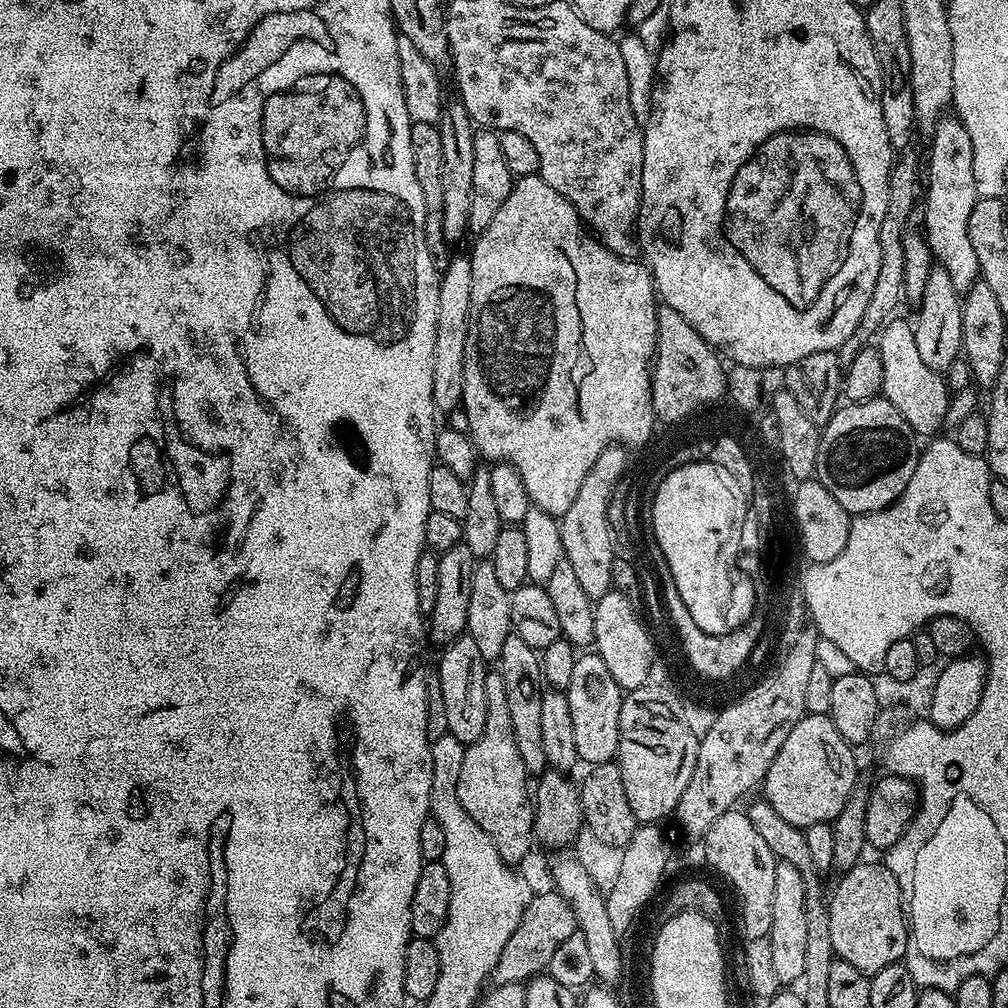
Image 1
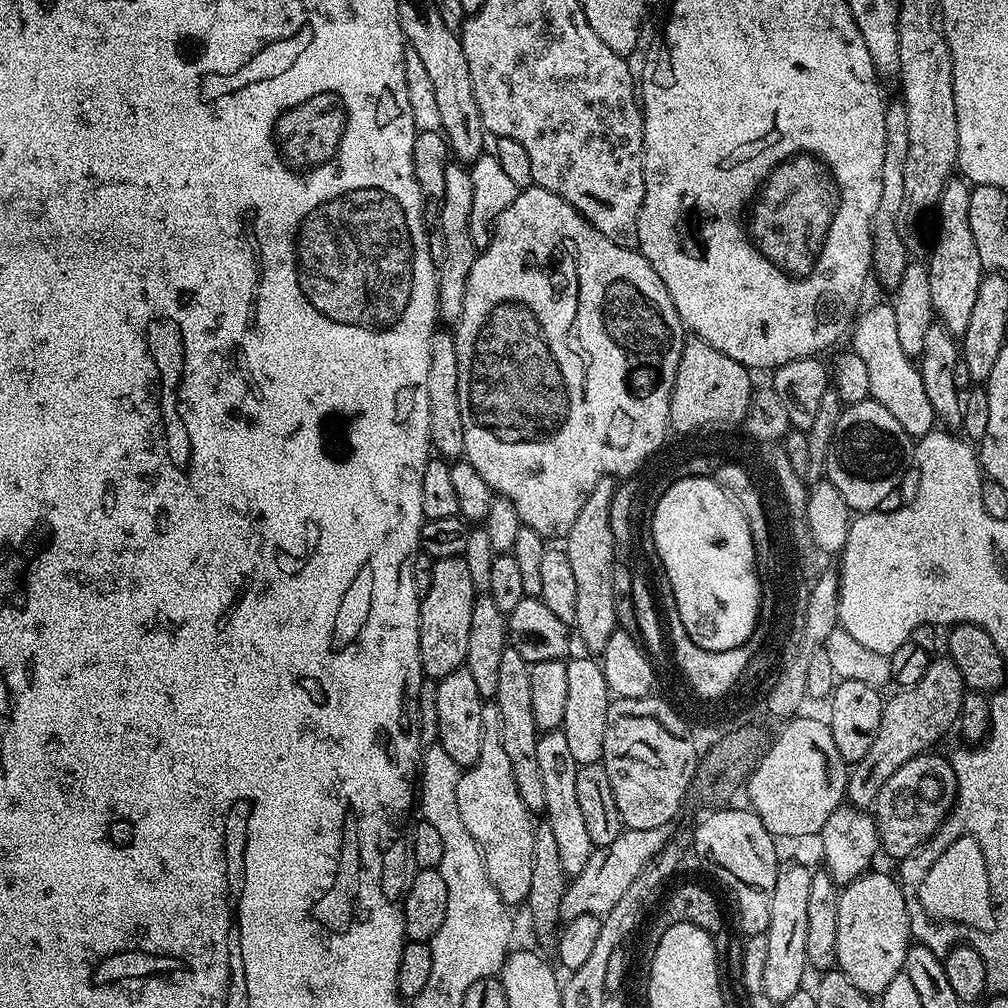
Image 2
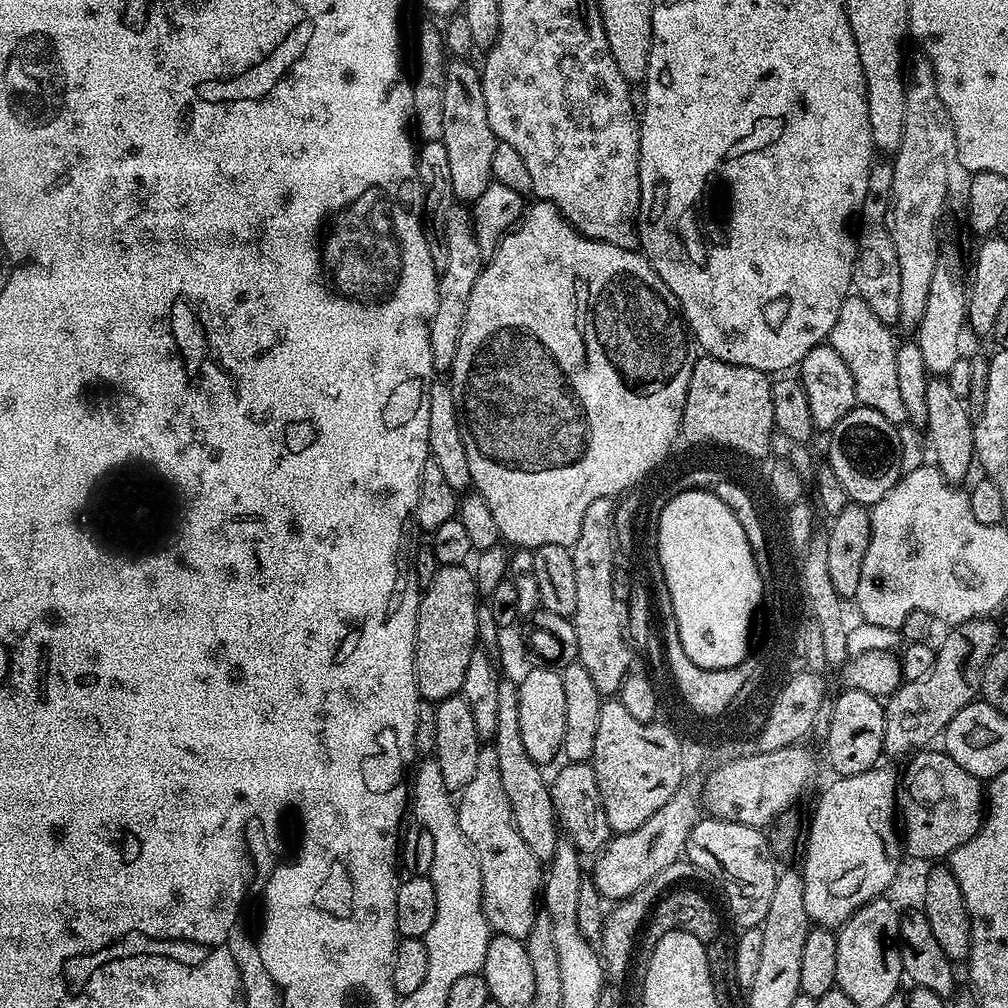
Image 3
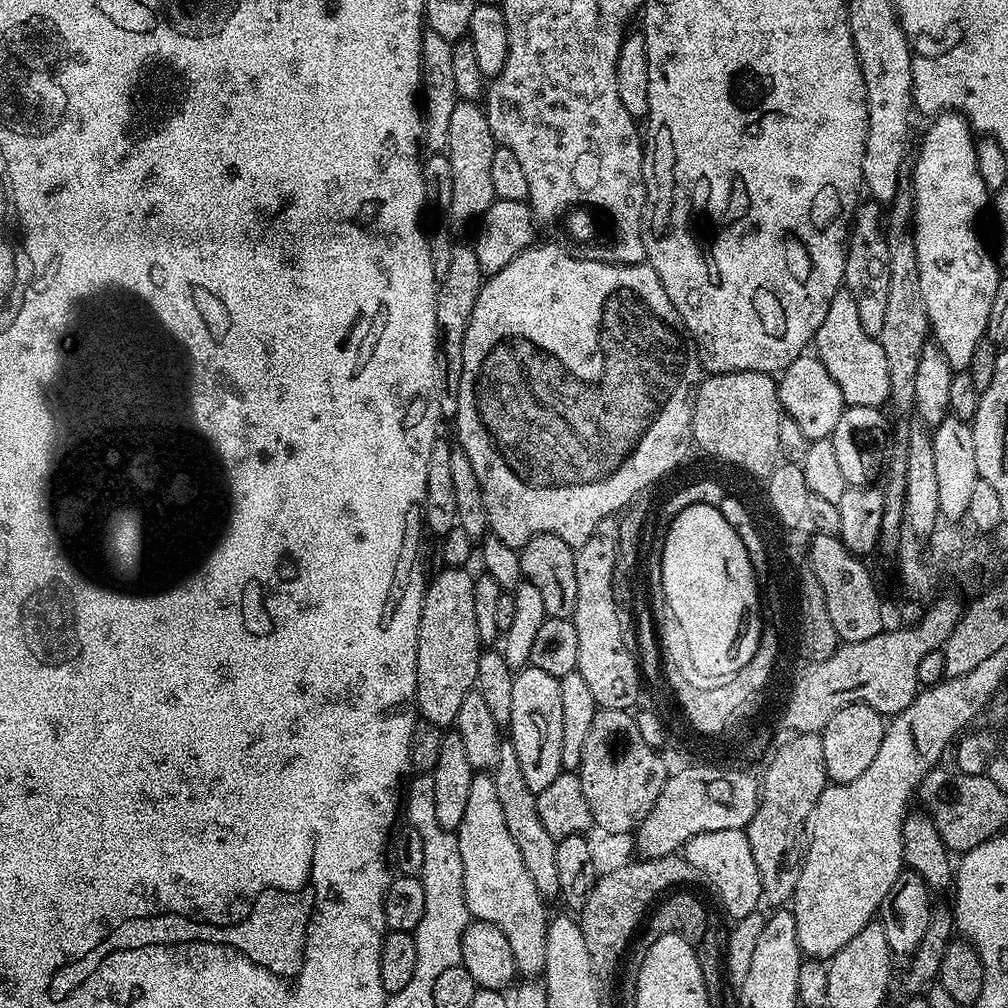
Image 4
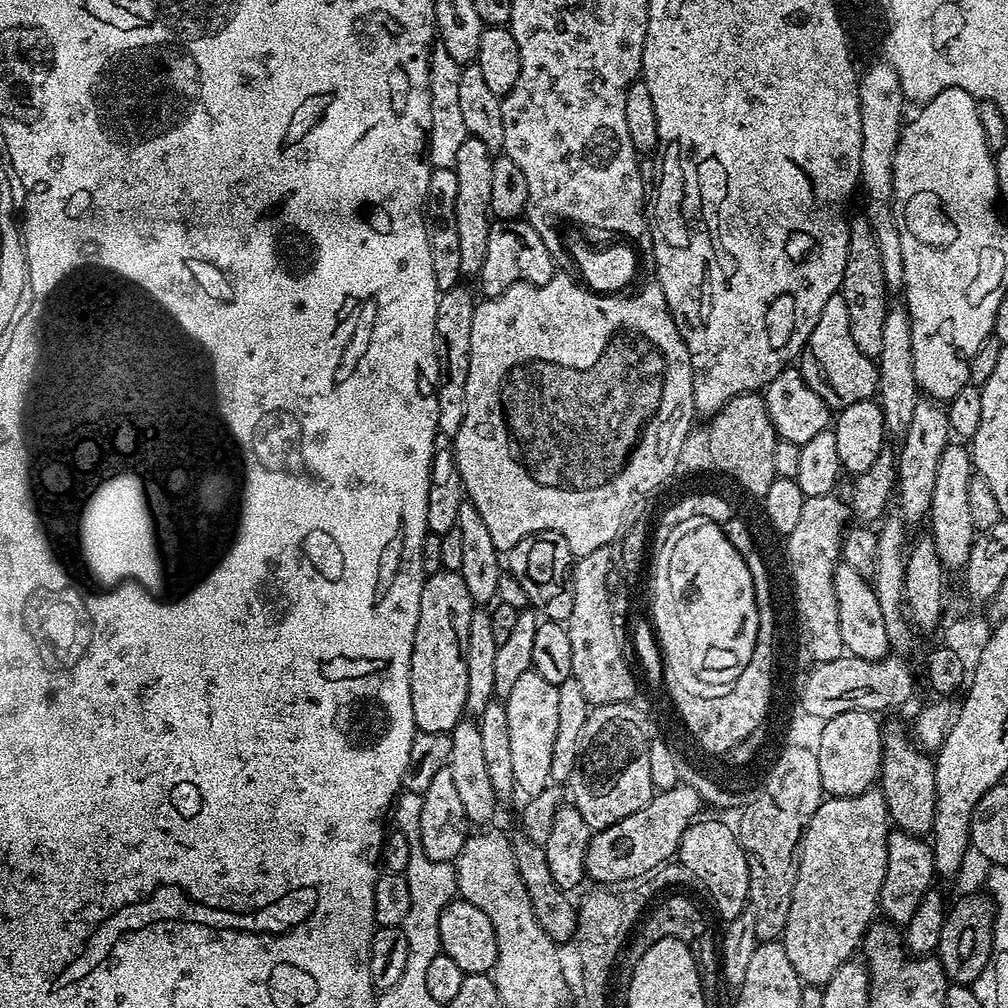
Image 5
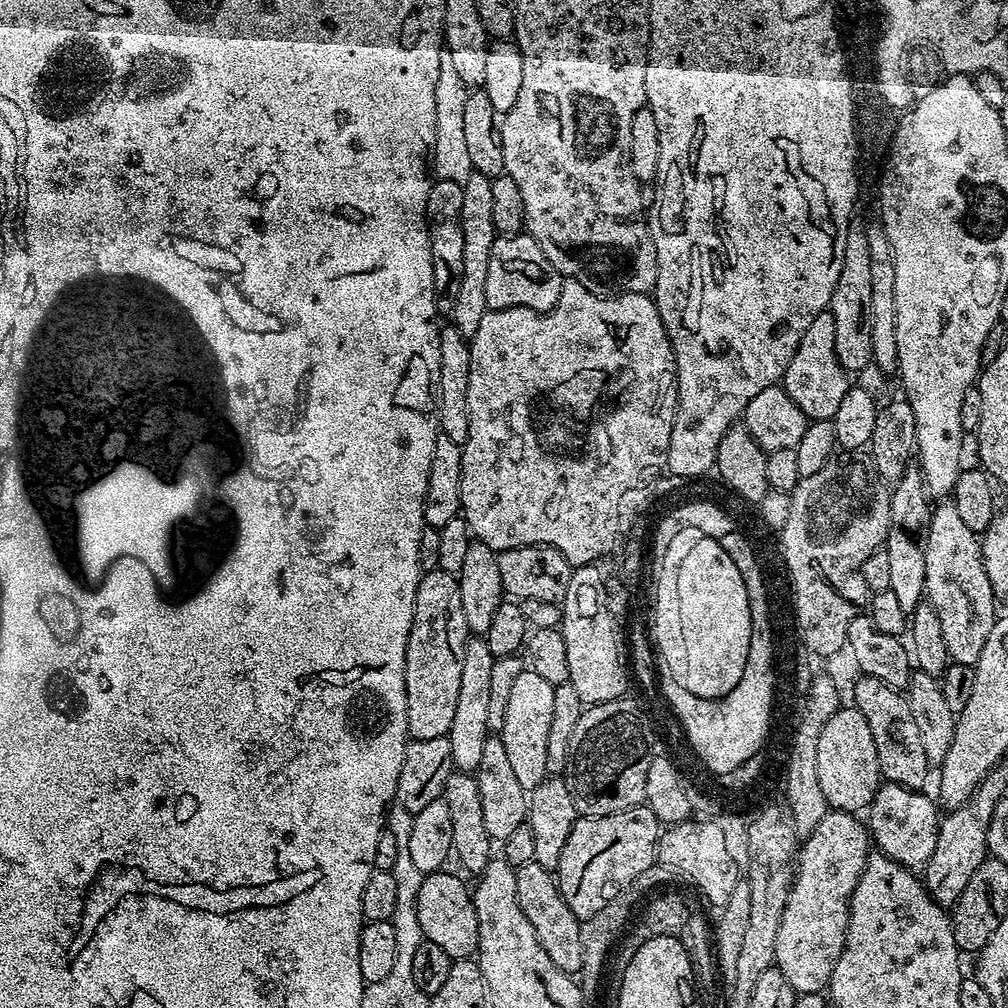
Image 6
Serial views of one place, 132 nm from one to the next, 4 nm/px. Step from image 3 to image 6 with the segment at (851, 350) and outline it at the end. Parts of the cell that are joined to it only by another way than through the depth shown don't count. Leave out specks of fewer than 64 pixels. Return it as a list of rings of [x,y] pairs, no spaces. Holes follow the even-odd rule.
[[[825,310],[810,322],[806,334],[802,334],[802,342],[798,342],[798,350],[794,350],[794,358],[790,358],[784,371],[782,386],[794,400],[794,406],[798,406],[809,421],[831,420],[842,398],[846,398],[850,387],[848,380],[849,373],[838,362],[838,354],[834,350],[834,318],[831,311]]]

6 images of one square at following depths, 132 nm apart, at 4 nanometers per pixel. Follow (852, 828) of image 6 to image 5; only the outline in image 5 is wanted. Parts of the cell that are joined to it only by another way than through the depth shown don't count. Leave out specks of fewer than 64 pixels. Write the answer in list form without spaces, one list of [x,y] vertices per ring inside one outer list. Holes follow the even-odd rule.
[[[869,790],[857,796],[824,798],[810,818],[798,849],[797,881],[794,882],[793,902],[782,935],[790,966],[794,966],[796,977],[805,985],[824,985],[838,966],[853,959],[861,947],[864,933],[877,919],[880,887],[888,873],[886,846],[889,831],[886,798],[879,790]]]

